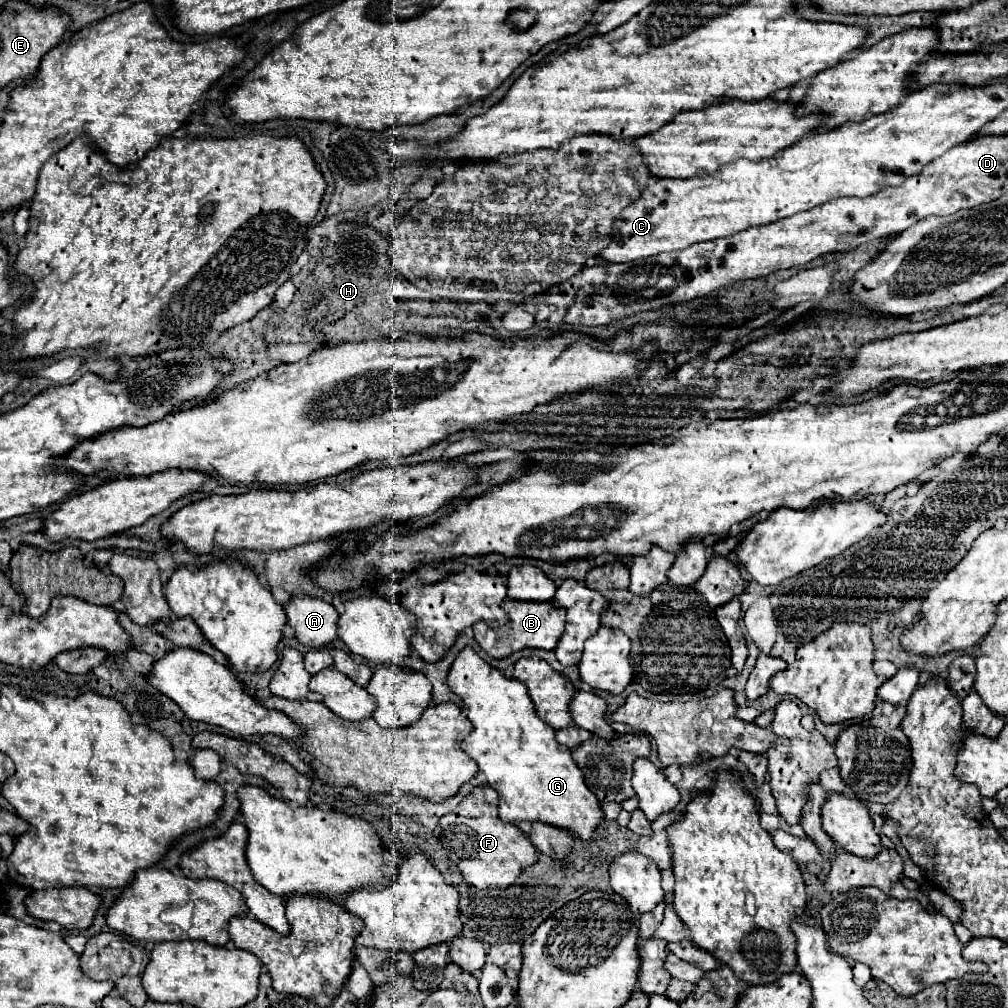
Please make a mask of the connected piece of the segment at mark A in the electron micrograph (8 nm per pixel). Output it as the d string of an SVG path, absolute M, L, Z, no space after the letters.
M302 595L290 597L286 603L288 623L296 633L296 639L308 647L322 647L338 639L336 635L336 609L324 599Z

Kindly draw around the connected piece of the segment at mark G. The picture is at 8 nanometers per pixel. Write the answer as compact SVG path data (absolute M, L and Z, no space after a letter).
M466 645L454 659L448 671L448 685L464 701L468 709L468 719L474 725L472 733L462 741L462 751L474 757L480 771L488 777L488 785L498 793L500 819L508 823L538 819L556 827L570 829L580 839L590 839L598 823L604 819L600 803L596 795L586 787L578 765L570 755L570 749L562 747L554 737L554 729L538 719L528 689L520 681L510 679L502 671L490 667L482 657L478 657L478 653L470 645Z

